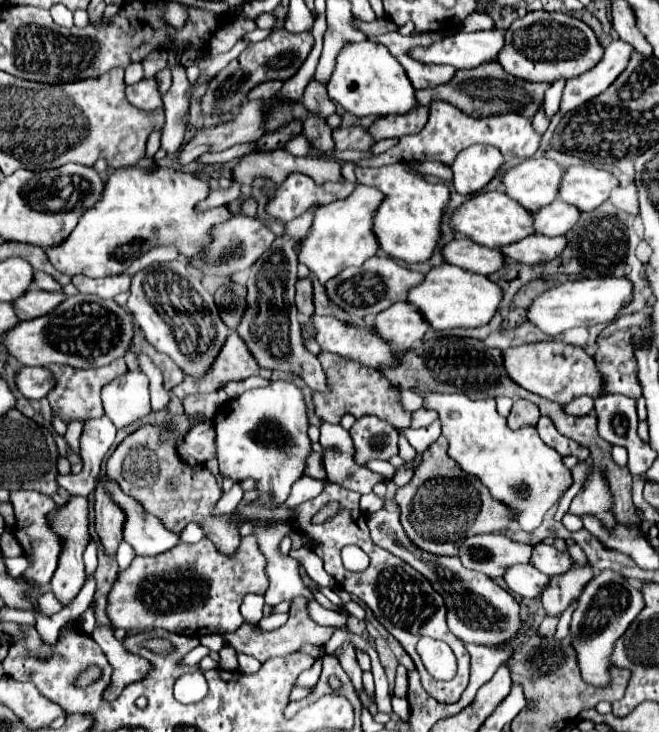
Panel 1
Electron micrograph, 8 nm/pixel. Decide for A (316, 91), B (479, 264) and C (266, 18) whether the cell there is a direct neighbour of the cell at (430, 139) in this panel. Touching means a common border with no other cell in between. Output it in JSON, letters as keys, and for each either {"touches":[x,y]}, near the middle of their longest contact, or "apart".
{"A":"apart","B":"apart","C":"apart"}

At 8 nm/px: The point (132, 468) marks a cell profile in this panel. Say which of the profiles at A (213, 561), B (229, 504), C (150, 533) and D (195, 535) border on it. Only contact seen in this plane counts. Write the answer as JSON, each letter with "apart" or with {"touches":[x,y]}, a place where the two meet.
{"A":{"touches":[220,550]},"B":{"touches":[214,506]},"C":{"touches":[143,507]},"D":{"touches":[198,525]}}

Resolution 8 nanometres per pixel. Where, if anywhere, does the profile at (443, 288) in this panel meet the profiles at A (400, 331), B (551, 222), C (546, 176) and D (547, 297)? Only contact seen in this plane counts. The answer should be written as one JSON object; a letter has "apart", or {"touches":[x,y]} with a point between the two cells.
{"A":{"touches":[420,312]},"B":"apart","C":"apart","D":"apart"}

